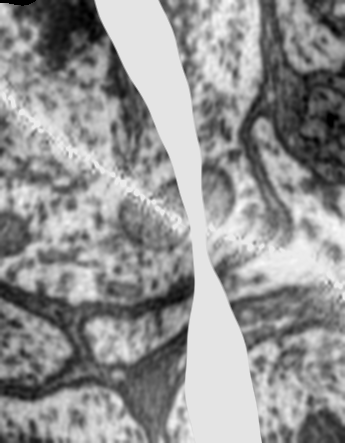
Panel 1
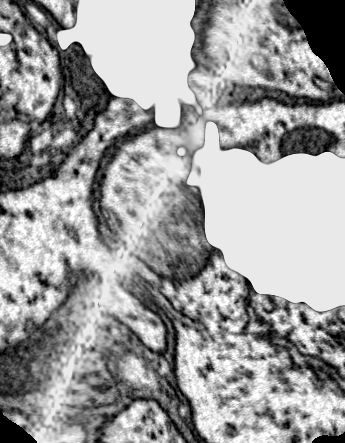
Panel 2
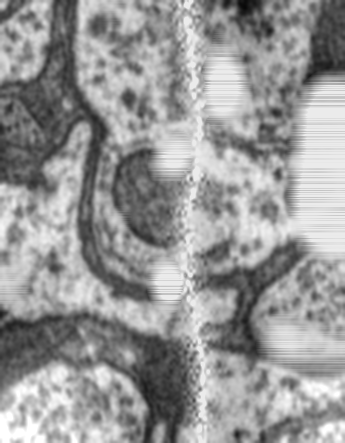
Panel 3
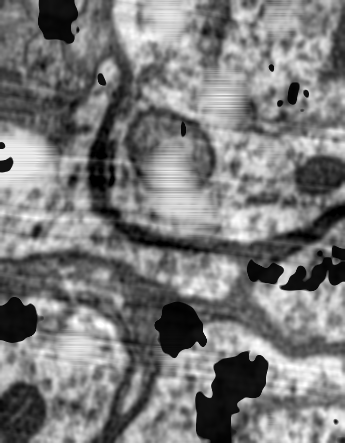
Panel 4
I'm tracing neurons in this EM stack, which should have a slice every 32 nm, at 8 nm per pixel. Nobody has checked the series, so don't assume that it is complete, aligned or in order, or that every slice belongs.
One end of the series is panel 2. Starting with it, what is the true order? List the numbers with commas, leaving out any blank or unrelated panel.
2, 4, 1, 3

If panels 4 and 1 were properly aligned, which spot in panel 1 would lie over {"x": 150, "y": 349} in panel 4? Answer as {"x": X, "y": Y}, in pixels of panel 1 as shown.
{"x": 152, "y": 417}

